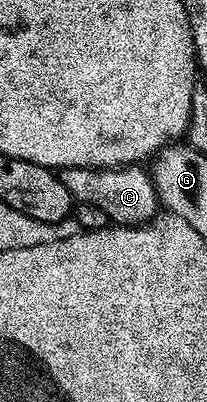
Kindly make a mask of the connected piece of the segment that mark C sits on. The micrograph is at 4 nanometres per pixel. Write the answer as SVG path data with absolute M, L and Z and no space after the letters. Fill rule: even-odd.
M127 166L124 168L64 168L61 169L60 175L62 177L62 181L64 182L64 186L68 186L68 190L70 191L70 195L74 197L75 201L79 205L81 204L87 204L90 208L99 208L100 211L103 212L104 215L107 216L107 221L113 222L115 225L118 226L145 226L151 221L155 219L159 215L160 212L160 205L158 203L158 192L156 189L154 189L154 182L151 176L151 173L149 171L145 172L145 167L142 166Z

